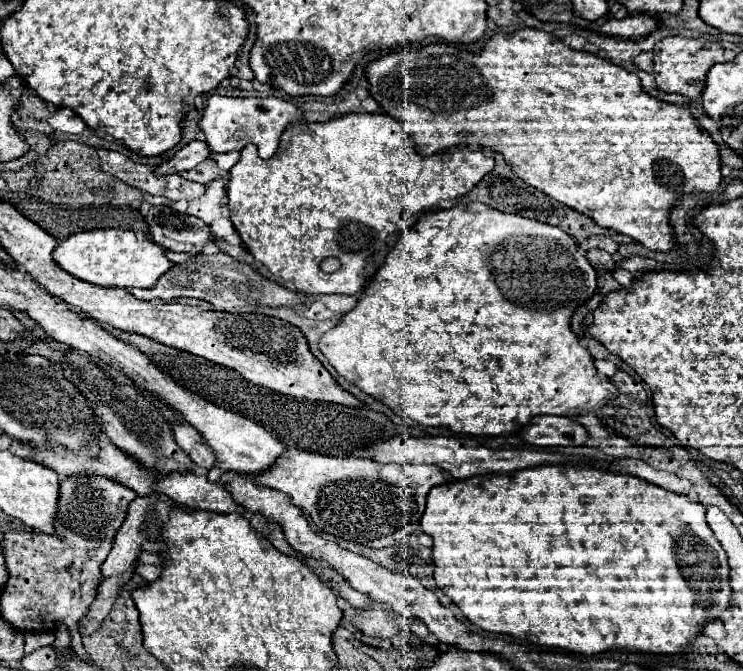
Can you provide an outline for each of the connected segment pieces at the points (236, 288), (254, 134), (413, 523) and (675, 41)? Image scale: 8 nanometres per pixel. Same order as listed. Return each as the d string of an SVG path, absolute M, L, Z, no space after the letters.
M218 252L212 256L194 254L186 262L170 268L170 272L164 272L158 284L154 284L154 288L130 288L130 292L138 300L156 300L156 298L172 300L180 296L200 298L214 304L216 310L224 310L224 312L232 312L234 308L240 308L240 306L258 306L258 304L272 306L272 308L284 308L284 306L300 308L306 302L300 292L288 290L286 286L260 276L252 266L242 264L224 252Z
M212 94L202 110L198 128L204 132L204 142L208 144L210 152L232 152L242 150L246 144L256 144L258 156L268 160L276 152L286 124L298 120L300 116L302 110L282 98L226 98Z
M288 448L272 472L252 474L252 480L258 486L288 494L296 508L310 514L316 528L356 544L386 548L418 530L426 494L430 488L444 484L446 474L434 466L380 464L368 458L336 458Z
M668 36L654 46L654 78L660 90L678 92L688 98L700 98L702 88L706 84L708 68L714 64L726 62L724 46L718 42L706 42L700 38L684 38L684 36Z

